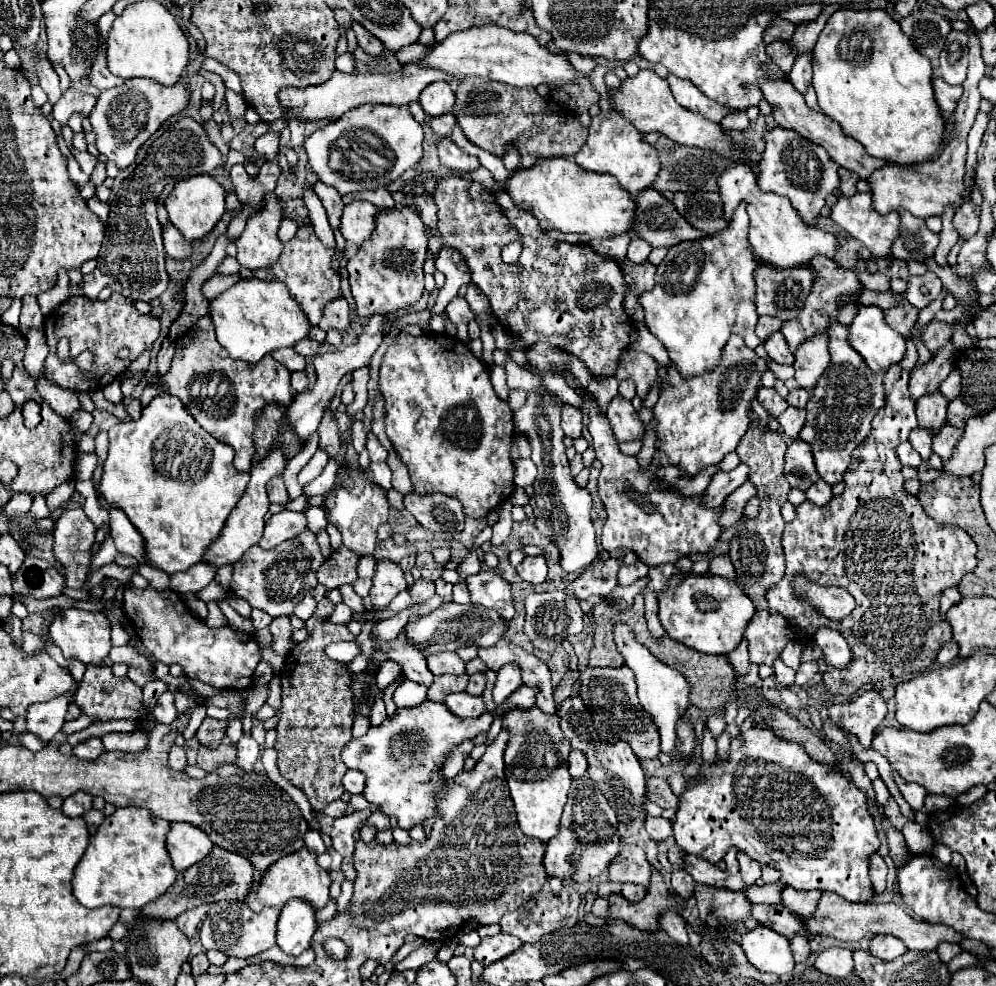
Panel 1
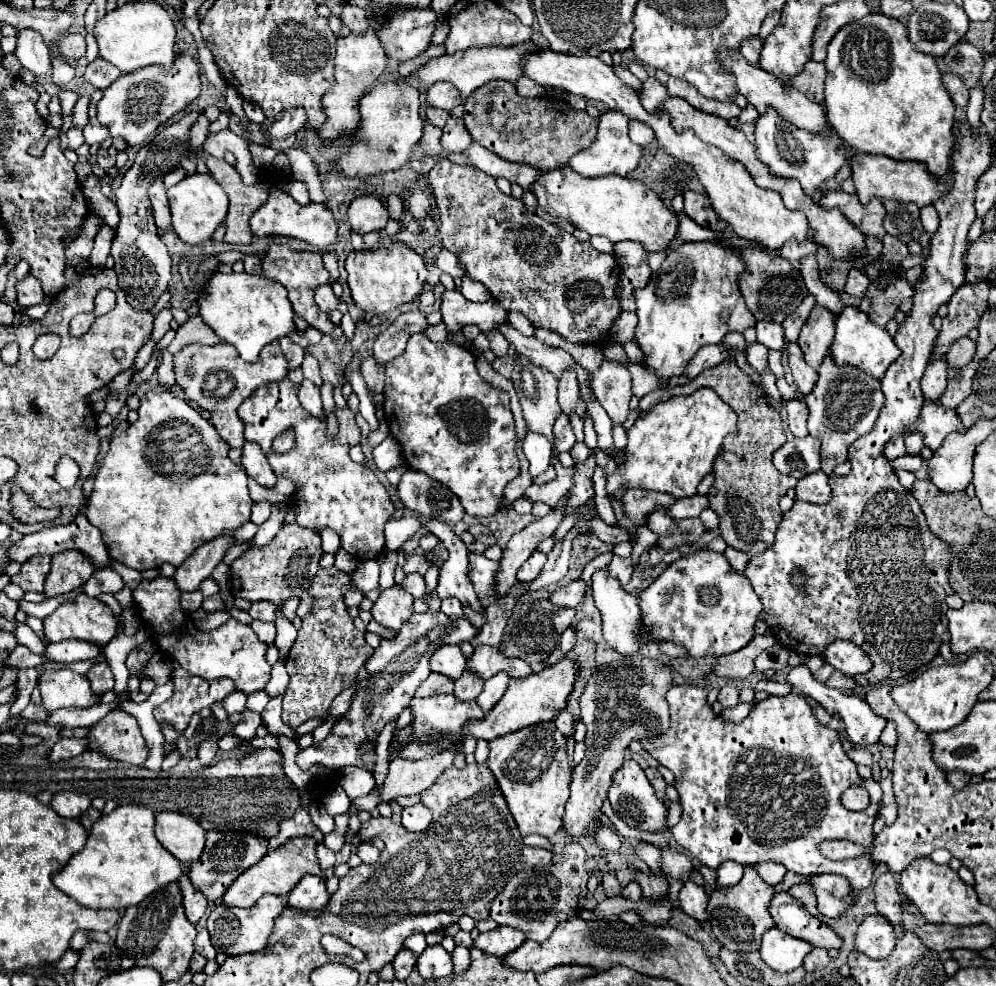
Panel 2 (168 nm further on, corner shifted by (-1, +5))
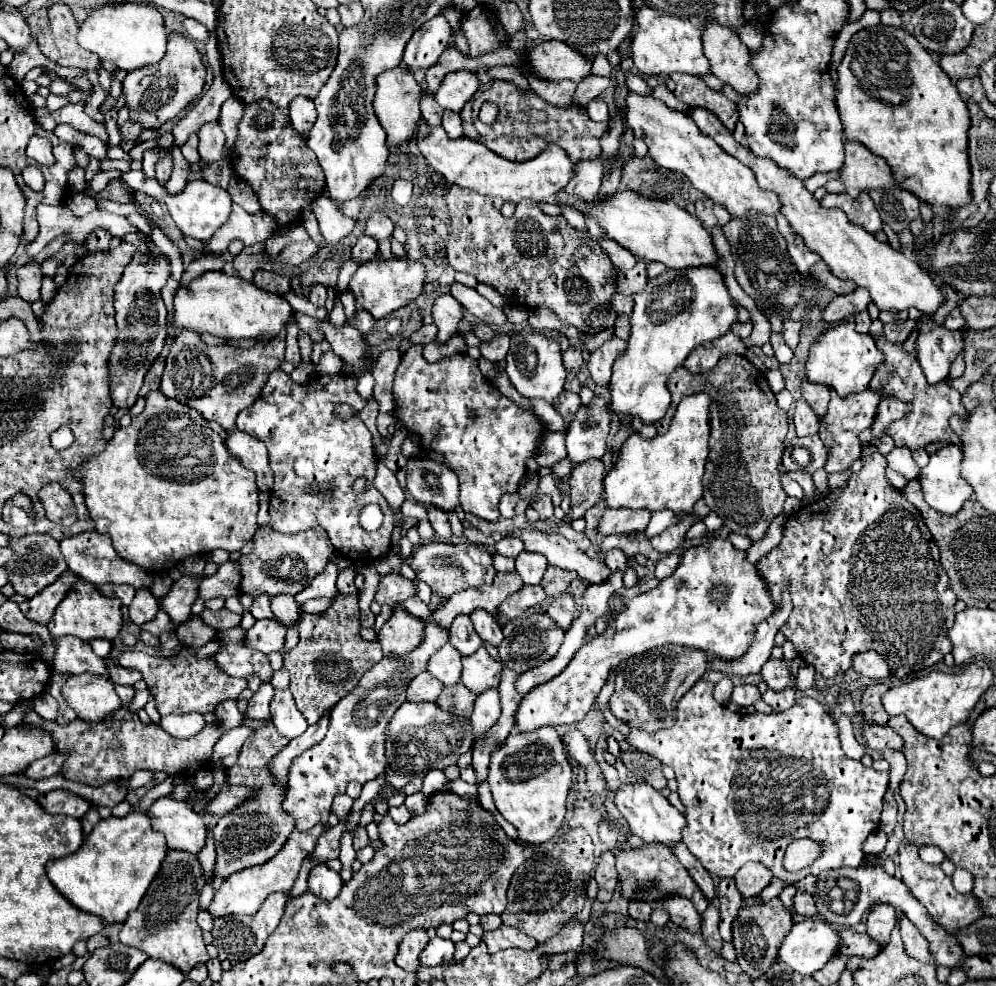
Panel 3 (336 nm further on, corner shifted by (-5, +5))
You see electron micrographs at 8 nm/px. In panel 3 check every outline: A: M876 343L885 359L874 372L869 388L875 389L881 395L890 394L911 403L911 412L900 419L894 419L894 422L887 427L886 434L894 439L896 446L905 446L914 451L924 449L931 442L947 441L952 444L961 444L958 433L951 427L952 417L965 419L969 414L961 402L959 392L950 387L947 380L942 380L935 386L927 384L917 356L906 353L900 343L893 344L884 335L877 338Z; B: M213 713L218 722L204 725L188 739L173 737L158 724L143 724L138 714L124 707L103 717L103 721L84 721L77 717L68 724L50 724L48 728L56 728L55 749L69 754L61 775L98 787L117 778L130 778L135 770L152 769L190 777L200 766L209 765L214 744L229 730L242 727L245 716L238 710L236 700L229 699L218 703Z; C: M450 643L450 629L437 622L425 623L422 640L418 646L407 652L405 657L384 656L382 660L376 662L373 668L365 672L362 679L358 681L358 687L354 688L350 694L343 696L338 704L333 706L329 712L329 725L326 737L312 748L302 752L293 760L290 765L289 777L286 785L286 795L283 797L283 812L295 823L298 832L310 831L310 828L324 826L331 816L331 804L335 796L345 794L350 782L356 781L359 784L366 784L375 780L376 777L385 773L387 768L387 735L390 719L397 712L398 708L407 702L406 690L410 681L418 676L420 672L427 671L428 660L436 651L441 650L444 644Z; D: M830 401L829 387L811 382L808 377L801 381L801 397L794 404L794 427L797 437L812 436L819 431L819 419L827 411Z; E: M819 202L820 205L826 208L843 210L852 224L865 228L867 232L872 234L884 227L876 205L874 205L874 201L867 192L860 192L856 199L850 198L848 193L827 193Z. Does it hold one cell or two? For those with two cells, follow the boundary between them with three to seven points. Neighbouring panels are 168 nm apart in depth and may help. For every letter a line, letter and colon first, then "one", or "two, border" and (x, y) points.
A: one
B: one
C: one
D: two, border (800, 397), (810, 407), (819, 418)
E: one

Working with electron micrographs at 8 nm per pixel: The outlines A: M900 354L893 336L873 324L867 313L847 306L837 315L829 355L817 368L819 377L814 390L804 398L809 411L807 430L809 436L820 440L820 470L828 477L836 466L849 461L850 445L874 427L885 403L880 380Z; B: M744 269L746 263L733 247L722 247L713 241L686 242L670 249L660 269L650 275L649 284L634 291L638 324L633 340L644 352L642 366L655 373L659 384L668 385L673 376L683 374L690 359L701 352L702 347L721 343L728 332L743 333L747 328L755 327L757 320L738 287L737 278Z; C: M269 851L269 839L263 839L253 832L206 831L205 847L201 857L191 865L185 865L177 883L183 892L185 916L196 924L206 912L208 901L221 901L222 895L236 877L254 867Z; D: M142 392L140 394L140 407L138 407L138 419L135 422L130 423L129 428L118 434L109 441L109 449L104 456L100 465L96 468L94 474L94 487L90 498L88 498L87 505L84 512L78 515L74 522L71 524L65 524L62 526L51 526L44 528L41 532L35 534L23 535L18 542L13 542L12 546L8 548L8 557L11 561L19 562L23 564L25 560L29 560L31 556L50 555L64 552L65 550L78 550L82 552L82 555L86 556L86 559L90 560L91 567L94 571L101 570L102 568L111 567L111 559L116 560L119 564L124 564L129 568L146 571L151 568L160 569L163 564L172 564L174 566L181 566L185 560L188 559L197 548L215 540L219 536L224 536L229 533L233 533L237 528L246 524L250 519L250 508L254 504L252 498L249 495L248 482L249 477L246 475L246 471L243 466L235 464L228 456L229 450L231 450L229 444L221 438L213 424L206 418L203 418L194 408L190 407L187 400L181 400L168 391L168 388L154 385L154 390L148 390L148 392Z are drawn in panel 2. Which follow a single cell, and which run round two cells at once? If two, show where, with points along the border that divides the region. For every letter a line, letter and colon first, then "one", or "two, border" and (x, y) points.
A: two, border (829, 354), (836, 364), (853, 365), (869, 375), (874, 375), (879, 380)
B: one
C: two, border (191, 865), (188, 871), (189, 880), (209, 900)
D: two, border (84, 512), (85, 517), (101, 532), (102, 540), (111, 558)

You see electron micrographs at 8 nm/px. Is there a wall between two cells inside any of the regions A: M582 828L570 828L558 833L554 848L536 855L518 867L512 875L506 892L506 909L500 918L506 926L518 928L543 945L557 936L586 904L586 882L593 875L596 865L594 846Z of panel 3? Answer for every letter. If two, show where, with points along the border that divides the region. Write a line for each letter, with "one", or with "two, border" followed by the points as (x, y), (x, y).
A: one

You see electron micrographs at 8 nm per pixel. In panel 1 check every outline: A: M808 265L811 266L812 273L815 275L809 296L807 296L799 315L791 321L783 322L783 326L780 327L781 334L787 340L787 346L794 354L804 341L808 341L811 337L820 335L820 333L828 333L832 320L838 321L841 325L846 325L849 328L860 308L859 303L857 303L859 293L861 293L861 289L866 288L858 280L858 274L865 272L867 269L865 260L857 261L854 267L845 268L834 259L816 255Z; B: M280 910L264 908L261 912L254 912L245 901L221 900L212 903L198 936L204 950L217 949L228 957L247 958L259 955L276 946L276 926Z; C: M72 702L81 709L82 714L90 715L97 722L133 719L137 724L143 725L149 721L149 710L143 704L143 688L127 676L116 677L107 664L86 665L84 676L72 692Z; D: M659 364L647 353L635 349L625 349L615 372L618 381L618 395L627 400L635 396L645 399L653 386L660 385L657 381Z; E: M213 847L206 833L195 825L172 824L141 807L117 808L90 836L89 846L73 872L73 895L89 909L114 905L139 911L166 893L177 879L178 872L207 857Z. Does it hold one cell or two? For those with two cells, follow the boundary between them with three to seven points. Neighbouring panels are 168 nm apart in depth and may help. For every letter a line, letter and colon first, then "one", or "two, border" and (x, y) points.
A: one
B: one
C: one
D: two, border (618, 382), (630, 379), (635, 386), (636, 395)
E: two, border (172, 824), (166, 835), (165, 848), (172, 866), (178, 871)

